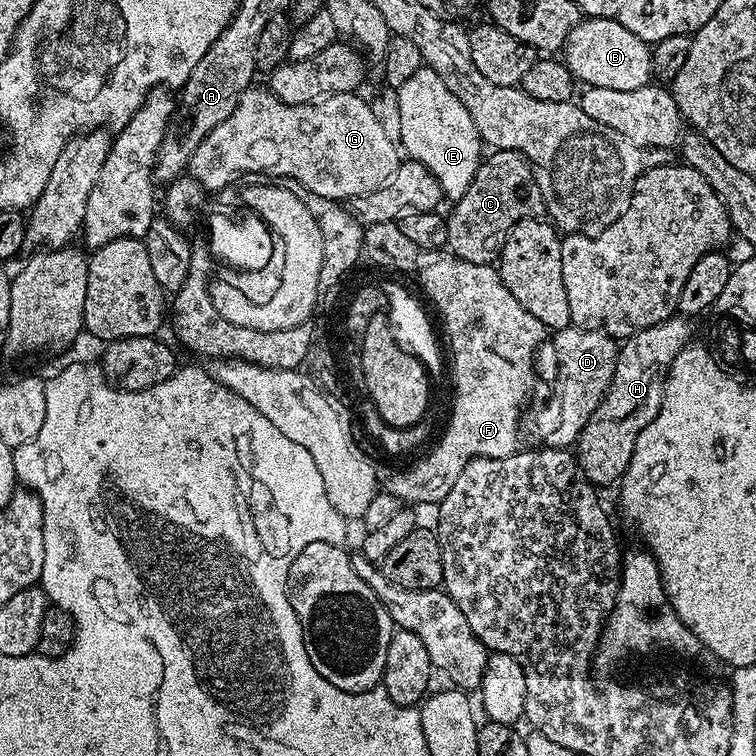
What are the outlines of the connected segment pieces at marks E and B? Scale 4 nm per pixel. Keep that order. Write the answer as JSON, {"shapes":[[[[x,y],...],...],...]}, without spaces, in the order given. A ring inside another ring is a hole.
{"shapes":[[[[420,67],[417,72],[395,89],[396,120],[400,123],[398,144],[411,159],[422,162],[438,178],[440,189],[449,201],[455,202],[470,190],[474,174],[480,168],[482,141],[470,118],[470,110],[458,102],[458,98],[442,82],[432,68]],[[408,151],[408,152],[407,152]]],[[[589,16],[581,18],[570,30],[562,49],[562,59],[572,75],[581,85],[593,88],[594,86],[606,86],[606,90],[638,90],[638,86],[646,86],[652,79],[652,48],[638,34],[630,34],[626,26],[614,22],[610,18],[601,16]]]]}

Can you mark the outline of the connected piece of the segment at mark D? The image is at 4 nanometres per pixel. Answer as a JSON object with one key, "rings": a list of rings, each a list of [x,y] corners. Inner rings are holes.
{"rings":[[[585,328],[555,329],[552,348],[556,351],[556,381],[548,401],[532,416],[536,436],[546,448],[571,449],[579,440],[590,414],[598,410],[610,382],[614,378],[614,366],[618,344],[605,332],[595,332]]]}

